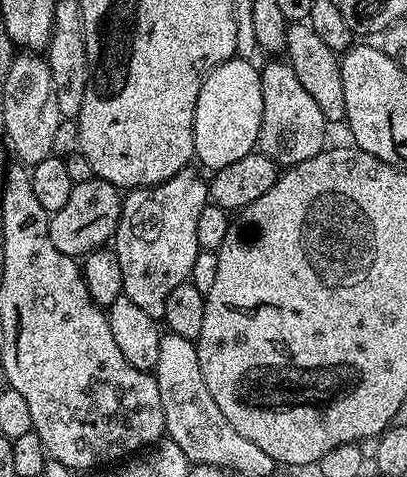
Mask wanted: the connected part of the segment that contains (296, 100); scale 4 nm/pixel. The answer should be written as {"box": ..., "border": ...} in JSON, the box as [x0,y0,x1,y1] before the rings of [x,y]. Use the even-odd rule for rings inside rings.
{"box":[259,61,326,169],"border":[[[287,61],[263,64],[260,67],[262,85],[262,125],[260,126],[259,154],[270,157],[277,168],[287,169],[302,161],[310,161],[318,152],[325,150],[324,127],[326,120],[318,101],[306,93],[302,81]]]}

